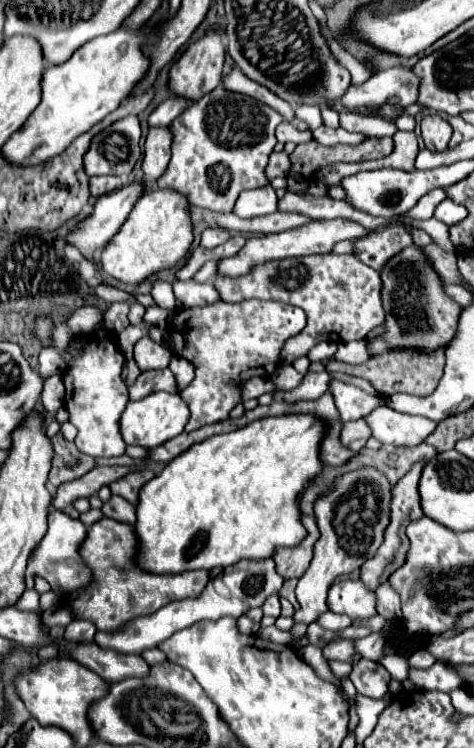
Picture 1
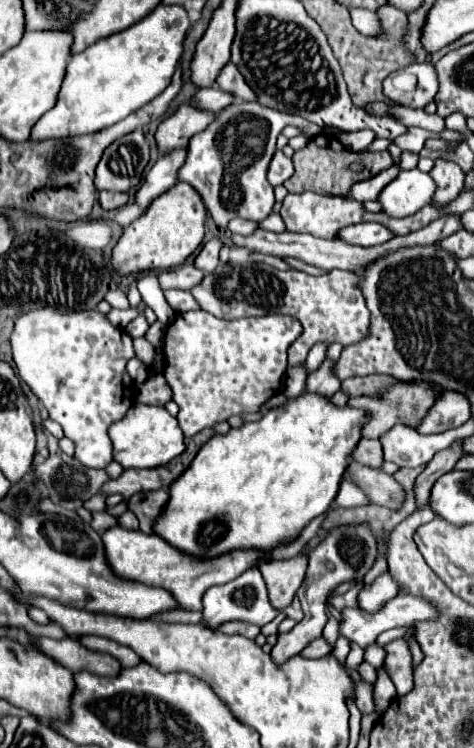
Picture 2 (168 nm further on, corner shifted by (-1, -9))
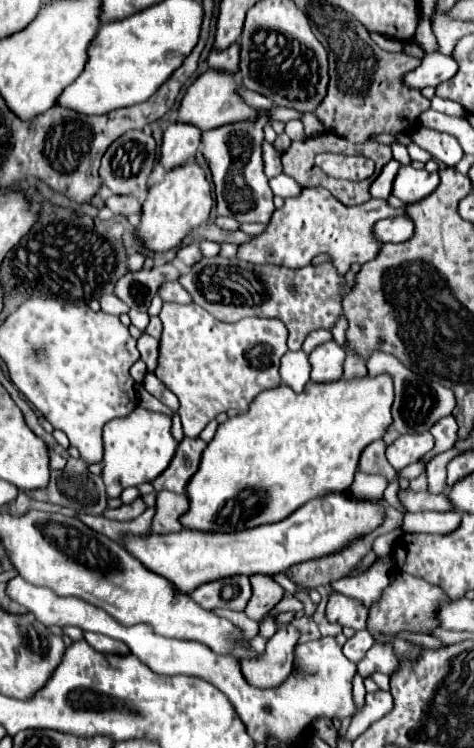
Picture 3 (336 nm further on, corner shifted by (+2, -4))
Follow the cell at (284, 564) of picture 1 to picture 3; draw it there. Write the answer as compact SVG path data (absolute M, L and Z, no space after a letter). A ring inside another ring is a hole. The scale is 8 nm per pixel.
M256 573L250 577L250 581L254 595L250 599L250 605L246 607L246 615L254 621L260 621L264 613L268 613L284 597L284 589L274 581L272 575Z

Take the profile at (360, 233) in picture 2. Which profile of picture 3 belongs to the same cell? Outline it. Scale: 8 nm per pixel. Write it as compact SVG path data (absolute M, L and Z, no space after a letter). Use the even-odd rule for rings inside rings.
M390 217L376 221L372 231L374 231L374 239L380 243L402 243L412 237L414 225L408 217Z

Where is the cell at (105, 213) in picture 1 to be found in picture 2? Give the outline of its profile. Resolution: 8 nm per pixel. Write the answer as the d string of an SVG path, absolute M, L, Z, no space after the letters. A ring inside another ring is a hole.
M177 148L173 152L159 156L159 160L145 176L143 186L135 194L135 202L141 208L147 208L153 202L153 198L157 198L159 194L163 194L165 190L177 184L177 170L185 164L185 154L187 154L187 148Z

